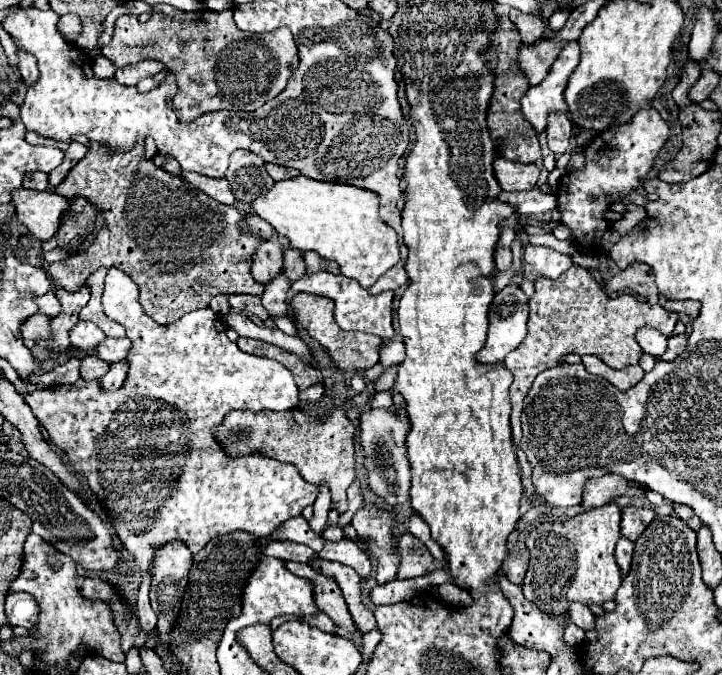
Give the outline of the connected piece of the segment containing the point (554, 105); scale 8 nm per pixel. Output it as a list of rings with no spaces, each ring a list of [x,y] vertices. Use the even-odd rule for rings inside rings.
[[[571,41],[563,47],[559,57],[551,65],[547,77],[539,85],[529,87],[527,93],[521,97],[521,113],[531,123],[535,135],[543,133],[549,111],[567,113],[567,103],[563,101],[563,89],[567,87],[567,77],[573,73],[577,63],[579,63],[579,43]]]

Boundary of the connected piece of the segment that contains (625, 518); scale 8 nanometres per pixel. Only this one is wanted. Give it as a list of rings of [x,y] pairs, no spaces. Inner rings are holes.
[[[625,507],[621,515],[621,535],[629,541],[637,541],[639,535],[647,529],[647,525],[655,519],[655,513],[651,509],[637,509],[637,507]]]

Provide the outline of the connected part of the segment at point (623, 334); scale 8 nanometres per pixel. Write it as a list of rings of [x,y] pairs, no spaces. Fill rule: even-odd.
[[[573,265],[567,273],[563,273],[563,277],[555,281],[543,279],[535,283],[535,293],[529,299],[527,337],[503,361],[503,367],[509,369],[511,375],[515,377],[511,385],[511,405],[513,405],[511,433],[513,433],[513,443],[517,447],[517,461],[521,467],[525,495],[529,499],[535,499],[535,487],[531,483],[531,465],[523,449],[519,449],[519,441],[521,441],[523,399],[531,389],[533,377],[537,377],[547,367],[559,365],[563,361],[563,355],[567,353],[595,355],[611,369],[623,369],[627,365],[636,365],[643,354],[635,339],[637,329],[647,325],[647,327],[659,329],[665,335],[671,335],[675,323],[677,323],[675,313],[665,311],[661,305],[635,301],[635,297],[629,293],[621,293],[619,297],[609,299],[603,293],[601,285],[595,281],[595,277],[587,269],[577,265]]]

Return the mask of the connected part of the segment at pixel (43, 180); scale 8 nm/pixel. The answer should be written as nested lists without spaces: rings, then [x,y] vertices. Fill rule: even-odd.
[[[27,173],[23,179],[23,187],[35,189],[35,191],[45,191],[49,187],[49,177],[47,173]]]

